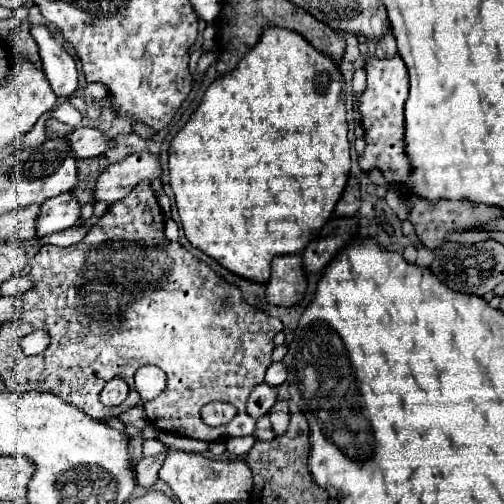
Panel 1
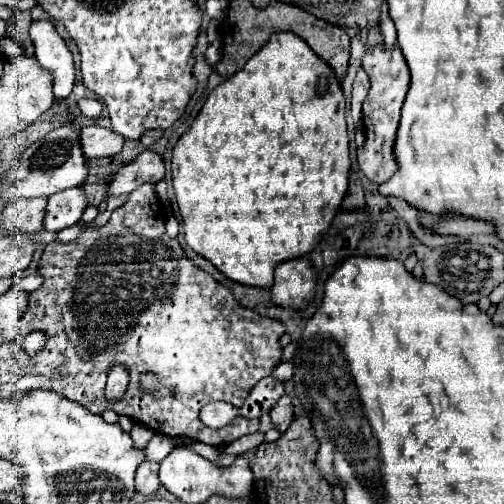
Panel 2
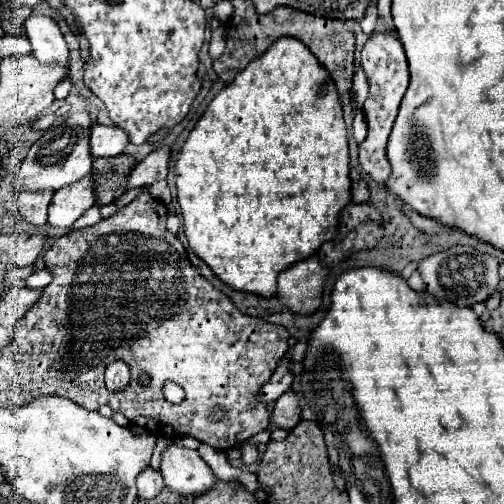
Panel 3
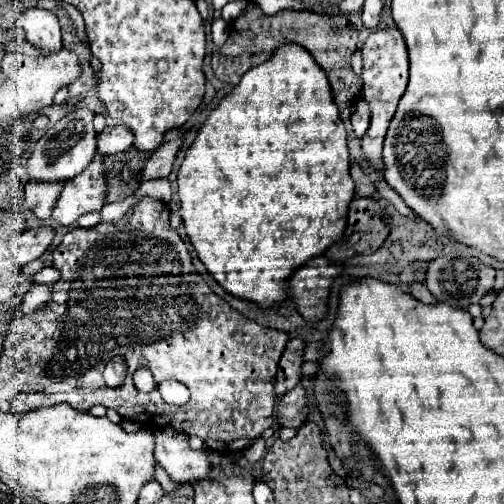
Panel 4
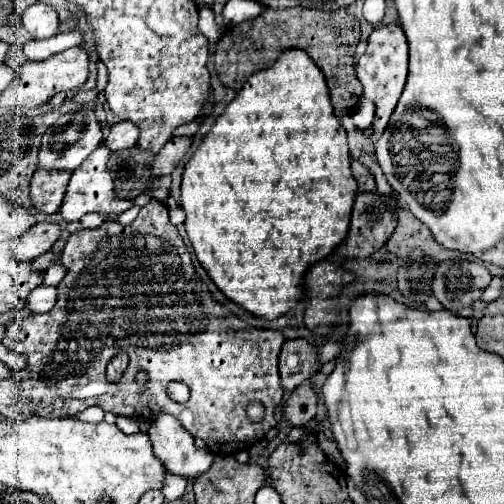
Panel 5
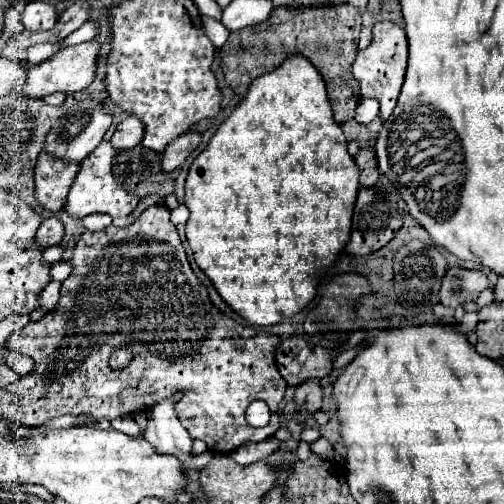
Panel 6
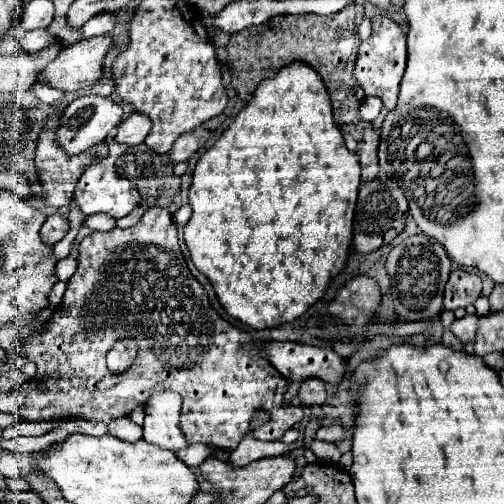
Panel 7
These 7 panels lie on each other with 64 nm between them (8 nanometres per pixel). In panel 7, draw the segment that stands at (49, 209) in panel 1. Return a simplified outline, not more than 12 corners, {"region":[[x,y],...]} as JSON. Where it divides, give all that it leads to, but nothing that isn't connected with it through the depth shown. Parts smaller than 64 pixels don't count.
{"region":[[126,144],[82,174],[74,202],[84,214],[124,218],[140,204],[136,186],[116,172]]}

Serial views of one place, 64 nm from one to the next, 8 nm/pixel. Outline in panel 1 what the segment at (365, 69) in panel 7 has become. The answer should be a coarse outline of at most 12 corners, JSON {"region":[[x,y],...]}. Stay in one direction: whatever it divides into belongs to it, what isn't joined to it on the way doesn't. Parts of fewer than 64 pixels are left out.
{"region":[[368,58],[360,100],[362,172],[410,174],[404,154],[406,64]]}

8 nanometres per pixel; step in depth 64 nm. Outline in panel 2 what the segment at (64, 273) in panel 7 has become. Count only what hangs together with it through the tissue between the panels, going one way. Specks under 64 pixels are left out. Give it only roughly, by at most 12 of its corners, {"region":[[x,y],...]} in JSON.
{"region":[[38,272],[18,280],[18,288],[34,292],[44,278]]}

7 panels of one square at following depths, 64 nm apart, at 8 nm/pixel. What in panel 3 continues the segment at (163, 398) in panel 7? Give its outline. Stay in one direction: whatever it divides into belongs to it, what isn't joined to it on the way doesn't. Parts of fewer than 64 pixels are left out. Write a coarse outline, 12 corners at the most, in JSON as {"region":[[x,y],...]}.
{"region":[[174,440],[162,452],[170,490],[198,496],[214,486],[198,450]]}

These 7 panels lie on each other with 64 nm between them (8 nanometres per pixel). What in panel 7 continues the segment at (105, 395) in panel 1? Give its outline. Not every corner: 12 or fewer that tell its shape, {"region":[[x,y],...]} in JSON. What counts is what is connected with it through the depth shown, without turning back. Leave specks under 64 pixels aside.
{"region":[[134,340],[116,342],[106,356],[112,374],[124,374],[136,358]]}

